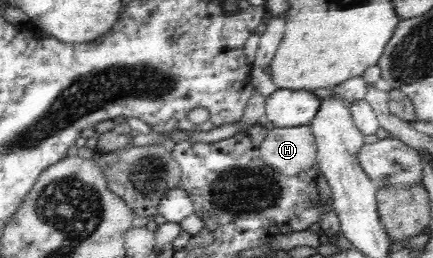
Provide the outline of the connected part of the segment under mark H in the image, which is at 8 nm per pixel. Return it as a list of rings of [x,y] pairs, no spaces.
[[[308,125],[299,127],[273,127],[260,145],[261,162],[284,177],[297,177],[299,173],[316,166],[318,150],[313,130]]]

